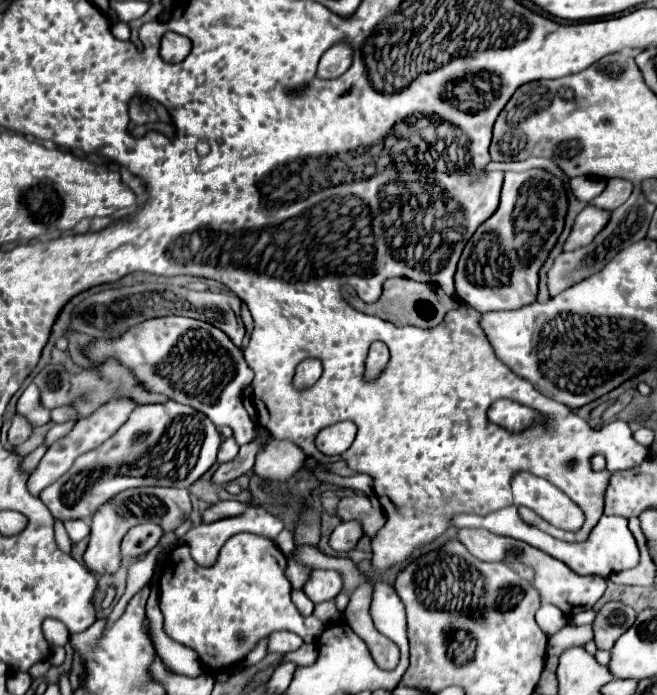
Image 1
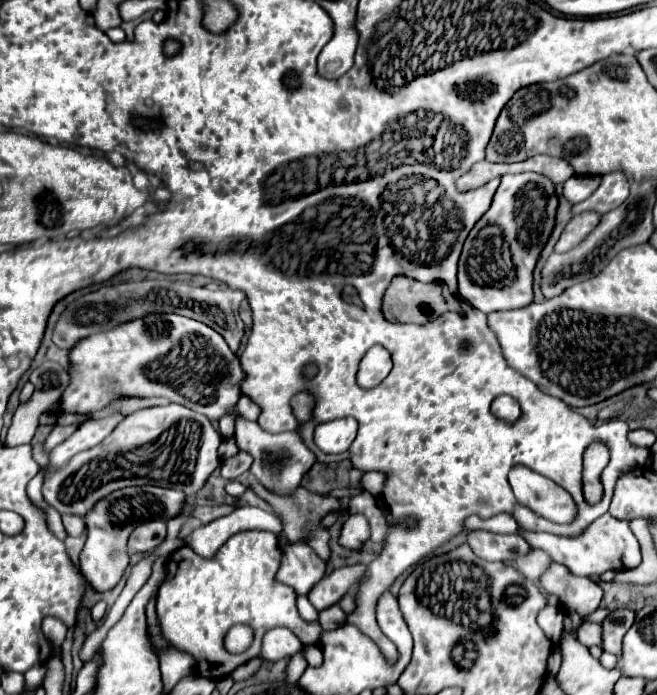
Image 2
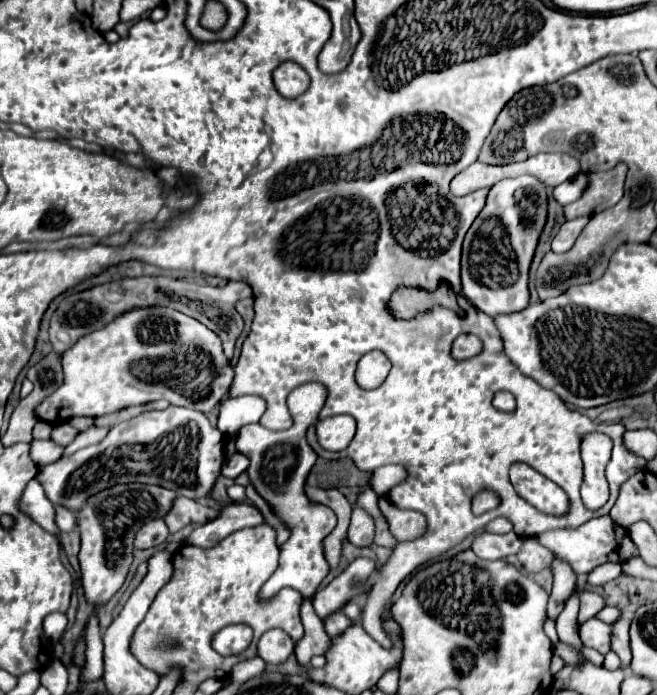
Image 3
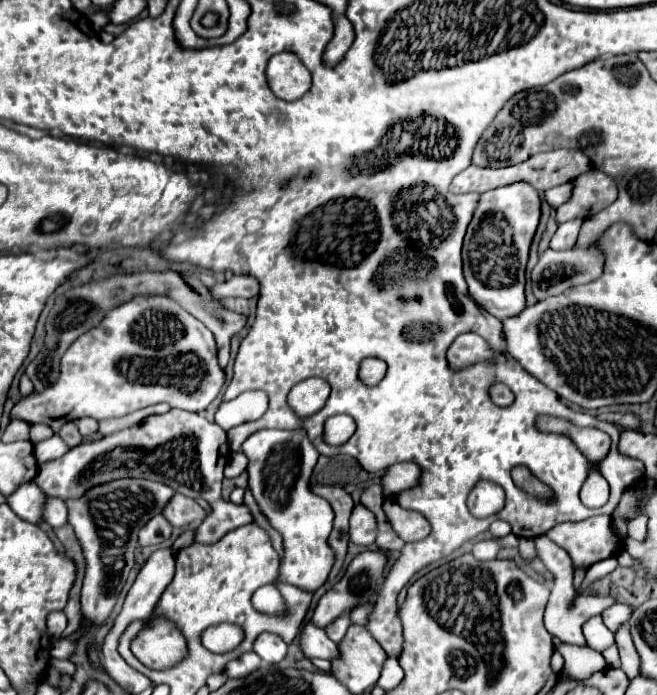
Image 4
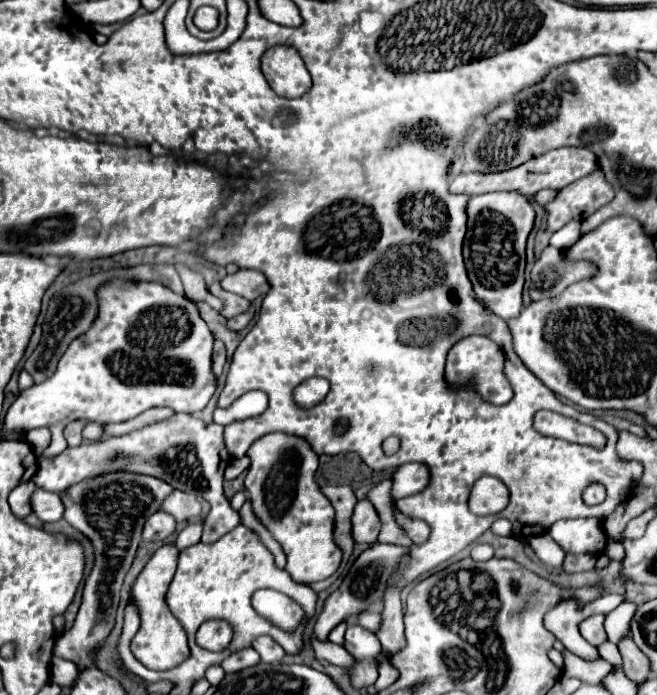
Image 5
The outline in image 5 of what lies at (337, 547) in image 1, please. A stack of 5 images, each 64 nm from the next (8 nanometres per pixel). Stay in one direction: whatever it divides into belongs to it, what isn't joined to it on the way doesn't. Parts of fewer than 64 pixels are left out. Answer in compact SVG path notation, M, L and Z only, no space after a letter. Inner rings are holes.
M360 500L352 514L352 538L358 544L374 544L380 532L380 520L368 500Z

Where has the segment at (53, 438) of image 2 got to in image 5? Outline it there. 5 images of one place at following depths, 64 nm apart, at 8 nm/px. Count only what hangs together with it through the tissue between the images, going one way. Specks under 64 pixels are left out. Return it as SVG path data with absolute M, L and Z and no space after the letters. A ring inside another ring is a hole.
M80 419L66 426L64 429L64 436L69 447L76 447L82 443L82 431L88 421L89 420Z

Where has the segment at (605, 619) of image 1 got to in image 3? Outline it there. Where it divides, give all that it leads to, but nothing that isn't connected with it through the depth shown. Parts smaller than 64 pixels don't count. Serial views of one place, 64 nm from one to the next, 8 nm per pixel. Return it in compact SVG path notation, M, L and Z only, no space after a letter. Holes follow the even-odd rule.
M622 614L622 616L612 624L612 650L620 656L624 668L628 668L628 664L630 664L628 628L630 628L630 616L626 616L626 614Z

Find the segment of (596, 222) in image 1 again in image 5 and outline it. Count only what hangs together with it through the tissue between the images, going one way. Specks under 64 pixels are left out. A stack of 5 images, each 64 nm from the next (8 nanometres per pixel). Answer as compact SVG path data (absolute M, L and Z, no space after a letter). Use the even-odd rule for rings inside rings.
M572 220L552 234L550 246L558 248L558 250L568 250L572 244L576 244L578 238L580 238L580 222Z

